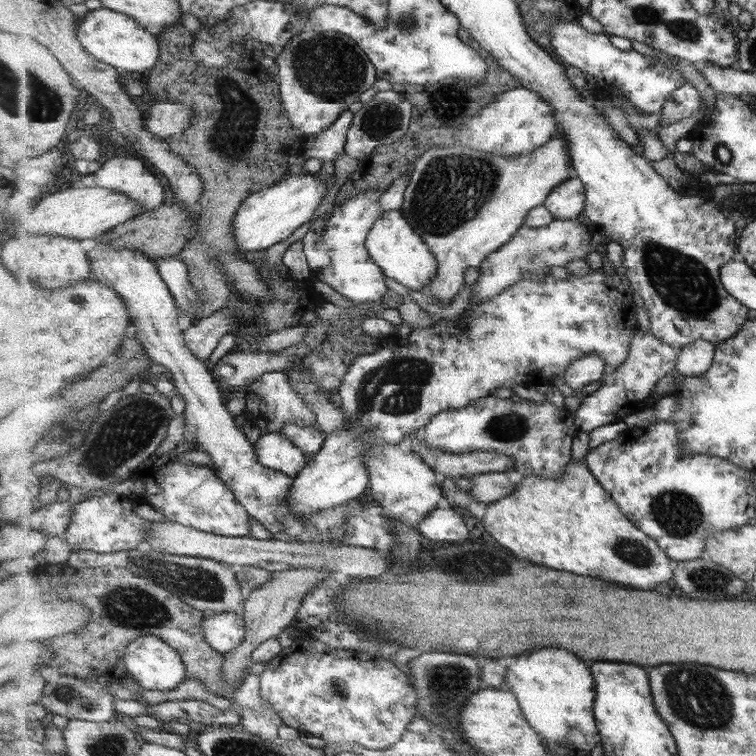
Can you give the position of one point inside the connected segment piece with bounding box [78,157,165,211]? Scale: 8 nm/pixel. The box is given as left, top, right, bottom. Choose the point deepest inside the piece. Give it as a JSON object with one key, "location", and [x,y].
{"location":[129,175]}

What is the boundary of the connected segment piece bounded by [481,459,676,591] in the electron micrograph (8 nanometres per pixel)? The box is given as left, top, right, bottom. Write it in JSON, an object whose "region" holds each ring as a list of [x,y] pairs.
{"region":[[[575,459],[566,466],[566,473],[560,478],[523,477],[515,493],[487,504],[481,519],[481,524],[487,526],[485,532],[515,556],[566,573],[600,578],[631,589],[654,591],[657,584],[669,582],[676,570],[675,561],[668,552],[621,510],[586,463],[579,465]]]}

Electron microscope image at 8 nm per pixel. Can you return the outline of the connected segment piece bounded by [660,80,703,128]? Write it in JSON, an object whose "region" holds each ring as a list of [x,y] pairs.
{"region":[[[688,80],[683,82],[675,92],[671,93],[669,100],[662,110],[660,126],[665,128],[682,118],[689,118],[697,113],[703,104],[699,89]]]}

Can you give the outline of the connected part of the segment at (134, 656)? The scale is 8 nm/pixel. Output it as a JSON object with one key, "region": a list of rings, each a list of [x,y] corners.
{"region":[[[155,635],[136,638],[125,651],[127,672],[149,690],[173,690],[187,680],[182,656],[168,642]]]}

